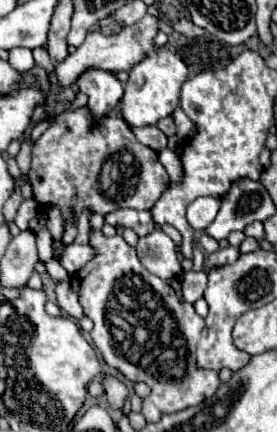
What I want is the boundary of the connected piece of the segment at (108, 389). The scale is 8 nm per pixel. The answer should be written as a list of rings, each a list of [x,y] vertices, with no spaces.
[[[107,377],[103,381],[103,387],[105,387],[105,393],[107,393],[107,399],[109,399],[111,407],[121,409],[123,401],[127,399],[127,387],[121,381],[117,381],[115,377]]]

